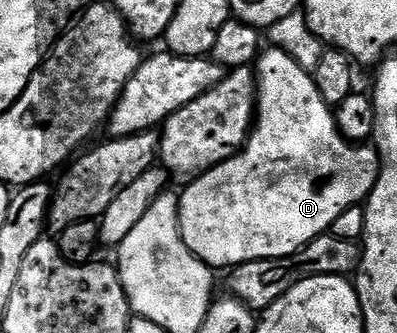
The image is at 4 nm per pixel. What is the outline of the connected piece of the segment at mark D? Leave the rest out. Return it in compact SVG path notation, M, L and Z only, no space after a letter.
M270 47L259 56L256 62L256 84L258 87L256 120L254 128L250 131L250 137L246 141L246 146L243 147L241 153L235 153L227 161L220 162L219 165L214 166L202 176L193 178L187 184L190 186L184 191L181 190L178 202L178 226L182 232L184 243L205 265L209 265L215 271L221 271L221 269L230 271L233 270L234 266L243 265L249 261L292 256L308 243L312 243L312 239L316 239L322 233L330 232L332 223L336 223L336 219L340 219L340 215L344 211L348 211L353 205L362 205L374 189L374 184L378 178L377 151L369 144L348 141L342 136L338 124L334 121L334 109L327 105L325 99L320 95L312 73L300 67L300 63L289 57L284 50Z

